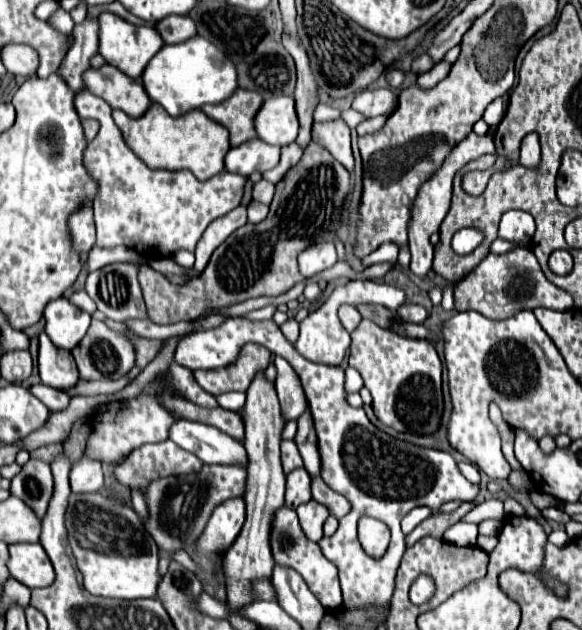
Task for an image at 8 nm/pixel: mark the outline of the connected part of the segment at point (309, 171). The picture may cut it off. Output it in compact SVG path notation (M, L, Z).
M315 140L305 148L303 158L299 164L295 164L287 174L281 184L275 184L275 196L269 208L269 216L259 222L259 224L245 224L237 232L233 232L211 256L207 268L197 280L191 280L183 286L171 284L167 278L163 278L159 272L155 272L149 266L141 266L139 272L139 282L145 294L145 304L147 304L147 314L149 320L155 324L175 324L183 320L195 320L199 318L207 308L223 308L235 302L243 302L247 298L257 298L257 296L281 296L289 288L293 288L297 282L303 280L299 268L297 268L297 254L305 250L311 244L323 242L323 240L333 240L337 228L341 226L339 216L341 216L341 206L343 200L349 192L349 172L333 160L327 148L321 148Z

